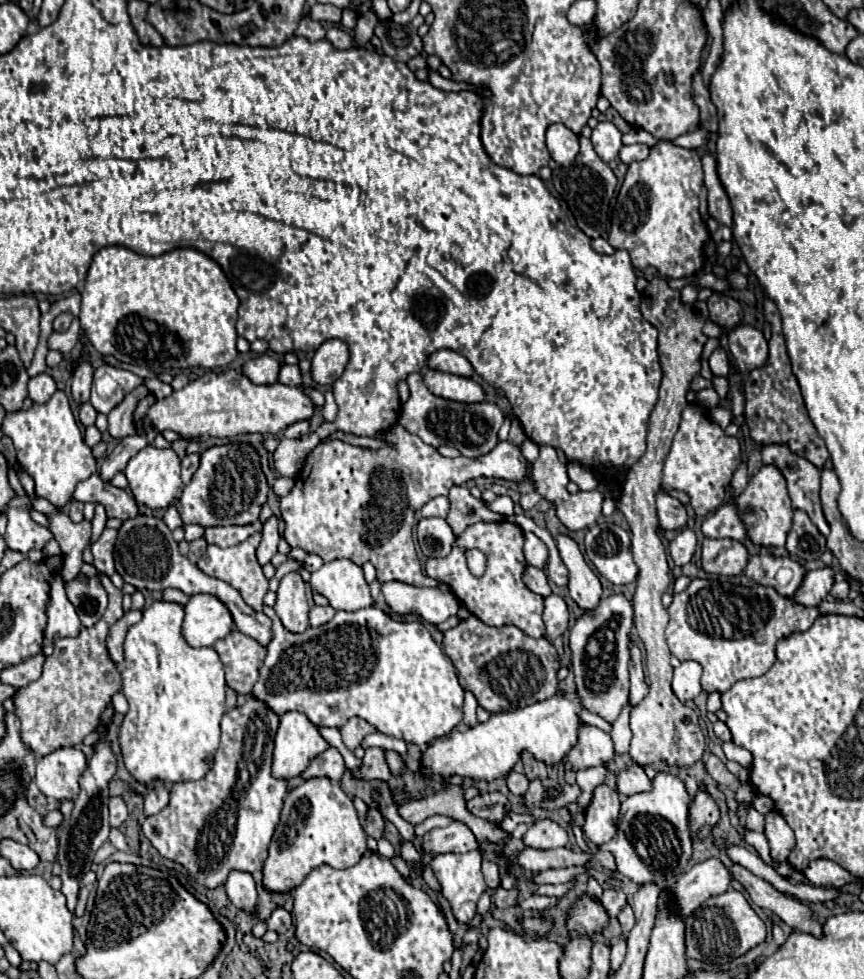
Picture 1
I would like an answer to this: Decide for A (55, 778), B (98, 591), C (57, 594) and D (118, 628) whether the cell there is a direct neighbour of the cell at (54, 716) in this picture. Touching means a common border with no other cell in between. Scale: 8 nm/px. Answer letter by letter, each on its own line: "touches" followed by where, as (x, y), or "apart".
A: touches (58, 748)
B: touches (95, 623)
C: touches (69, 637)
D: touches (107, 647)

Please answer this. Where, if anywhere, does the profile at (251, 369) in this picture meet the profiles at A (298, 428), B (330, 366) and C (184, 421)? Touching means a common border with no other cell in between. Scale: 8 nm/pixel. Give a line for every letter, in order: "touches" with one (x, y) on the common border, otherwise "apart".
A: apart
B: apart
C: touches (255, 382)

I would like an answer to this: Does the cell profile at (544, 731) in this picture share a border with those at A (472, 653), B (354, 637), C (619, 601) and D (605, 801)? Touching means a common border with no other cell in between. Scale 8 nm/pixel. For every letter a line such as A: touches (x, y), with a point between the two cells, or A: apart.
A: touches (525, 706)
B: touches (445, 735)
C: touches (579, 699)
D: apart

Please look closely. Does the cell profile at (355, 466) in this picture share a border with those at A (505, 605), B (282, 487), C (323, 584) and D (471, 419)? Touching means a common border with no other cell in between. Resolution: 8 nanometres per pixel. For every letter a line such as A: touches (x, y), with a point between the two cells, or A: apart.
A: touches (440, 580)
B: touches (289, 492)
C: touches (345, 558)
D: touches (416, 435)

